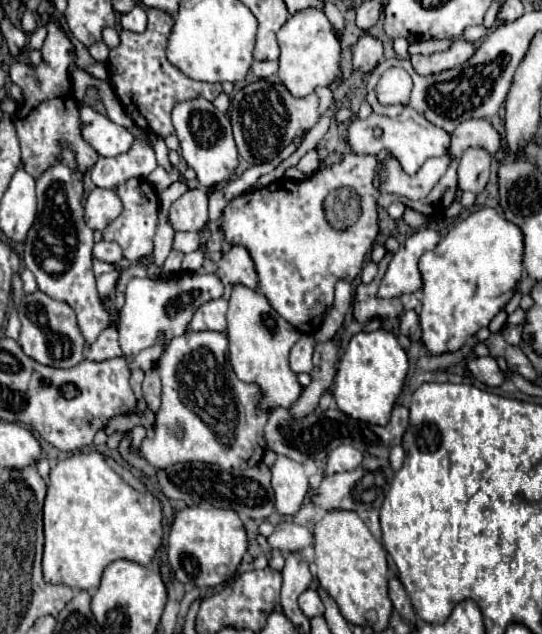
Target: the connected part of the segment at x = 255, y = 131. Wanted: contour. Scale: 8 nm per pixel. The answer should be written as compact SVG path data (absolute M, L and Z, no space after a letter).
M257 80L233 92L229 118L233 124L239 156L251 166L271 162L293 138L301 136L303 132L309 132L319 120L319 116L331 104L333 104L333 94L329 88L317 88L313 94L305 98L293 98L279 80Z

